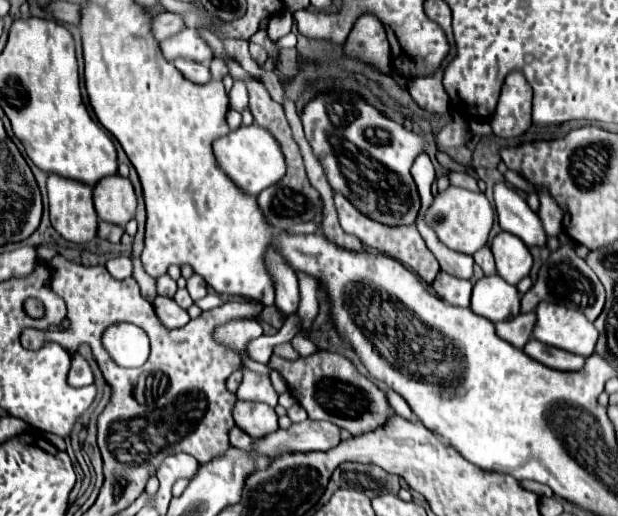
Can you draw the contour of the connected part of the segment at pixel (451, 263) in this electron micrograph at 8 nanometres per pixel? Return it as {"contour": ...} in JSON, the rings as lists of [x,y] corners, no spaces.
{"contour":[[[419,213],[417,229],[419,229],[421,237],[425,239],[427,247],[431,249],[431,253],[437,257],[441,271],[445,271],[453,277],[459,277],[459,279],[471,279],[471,275],[473,275],[473,257],[471,255],[463,255],[463,253],[443,247],[443,243],[439,243],[439,239],[437,239],[435,231],[431,231],[431,227],[427,227],[423,223],[423,213]]]}

